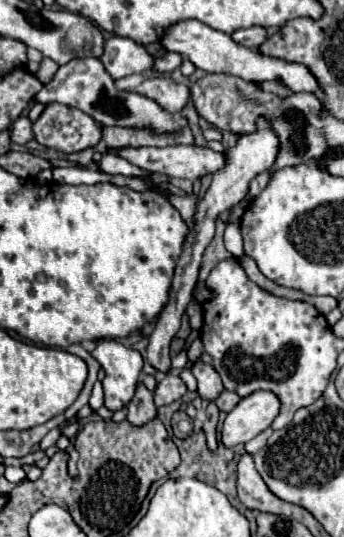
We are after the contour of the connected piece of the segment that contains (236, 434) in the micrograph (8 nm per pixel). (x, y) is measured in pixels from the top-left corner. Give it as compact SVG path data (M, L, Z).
M260 390L242 398L224 420L220 436L222 446L232 448L236 444L246 444L272 424L272 420L278 416L278 410L280 402L270 392Z

